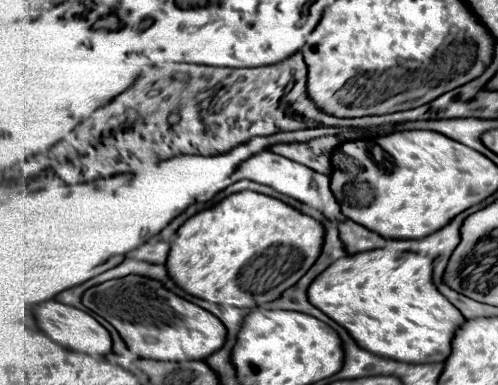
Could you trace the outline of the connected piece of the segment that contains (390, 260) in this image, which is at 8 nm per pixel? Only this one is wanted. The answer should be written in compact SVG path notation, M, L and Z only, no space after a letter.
M388 248L344 256L308 288L308 300L376 356L408 362L444 362L450 340L466 320L432 284L432 260Z

